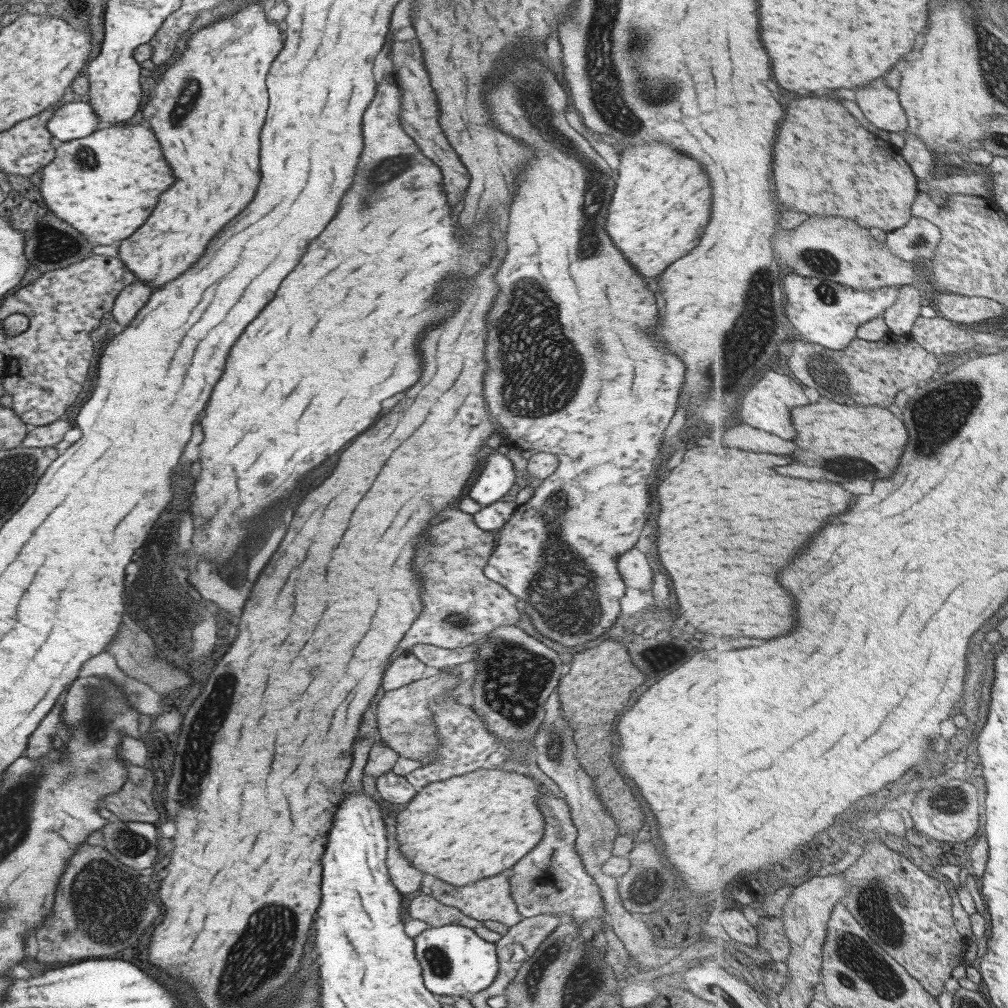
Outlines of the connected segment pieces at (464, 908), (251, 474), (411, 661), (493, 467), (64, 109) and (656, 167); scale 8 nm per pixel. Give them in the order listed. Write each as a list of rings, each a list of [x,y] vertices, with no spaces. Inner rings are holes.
[[[499,873],[489,878],[483,878],[477,882],[465,886],[453,886],[445,884],[436,878],[426,880],[431,889],[431,896],[441,904],[456,908],[465,916],[481,922],[495,921],[503,926],[511,927],[517,924],[523,917],[517,912],[515,903],[510,897],[508,877]]]
[[[393,72],[391,76],[385,74],[375,90],[375,98],[362,114],[363,150],[353,184],[341,198],[333,220],[309,242],[305,254],[279,284],[273,300],[241,332],[229,350],[231,354],[225,360],[225,370],[211,392],[205,418],[201,420],[201,472],[193,488],[195,502],[191,506],[195,514],[195,534],[191,538],[195,554],[193,560],[187,562],[187,570],[197,564],[197,556],[205,556],[205,560],[215,566],[233,558],[245,538],[245,534],[239,532],[247,532],[255,522],[251,516],[261,516],[277,504],[275,500],[287,498],[295,488],[293,484],[311,472],[311,468],[337,452],[351,436],[357,436],[373,424],[371,420],[377,418],[381,400],[409,388],[419,378],[421,358],[415,348],[417,340],[437,322],[437,308],[449,308],[451,314],[455,306],[455,302],[433,300],[439,284],[449,276],[469,278],[489,260],[493,248],[489,222],[483,220],[479,228],[473,228],[471,252],[469,246],[465,248],[455,238],[453,232],[457,226],[441,190],[439,168],[417,150],[413,139],[401,129],[398,119],[401,91],[395,86]],[[313,306],[331,314],[287,314]]]
[[[409,652],[399,654],[383,672],[381,688],[385,691],[401,688],[421,679],[425,665]]]
[[[499,444],[498,448],[483,456],[483,466],[479,468],[479,474],[475,476],[475,482],[467,492],[467,496],[477,504],[487,506],[499,501],[503,494],[509,492],[516,471],[513,470],[506,452],[507,446]]]
[[[68,97],[59,104],[45,121],[45,129],[49,135],[61,143],[81,139],[104,127],[105,124],[98,122],[96,114],[85,99],[74,97]]]
[[[657,142],[625,148],[604,229],[630,266],[644,278],[653,278],[697,244],[709,218],[709,200],[709,182],[697,162]]]

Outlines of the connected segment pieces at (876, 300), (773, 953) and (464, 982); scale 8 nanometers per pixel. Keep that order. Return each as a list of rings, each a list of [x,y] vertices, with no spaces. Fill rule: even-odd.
[[[788,271],[785,277],[785,294],[788,296],[789,320],[797,328],[801,340],[813,342],[823,348],[843,350],[858,337],[861,326],[874,318],[884,316],[900,298],[900,287],[885,287],[877,290],[857,290],[821,278],[806,277]]]
[[[762,917],[757,924],[758,945],[766,950],[774,962],[787,962],[792,953],[790,938],[783,926],[783,920],[775,917]]]
[[[459,924],[429,927],[413,938],[424,987],[437,996],[454,999],[485,990],[498,973],[494,943],[481,940],[470,928]]]

